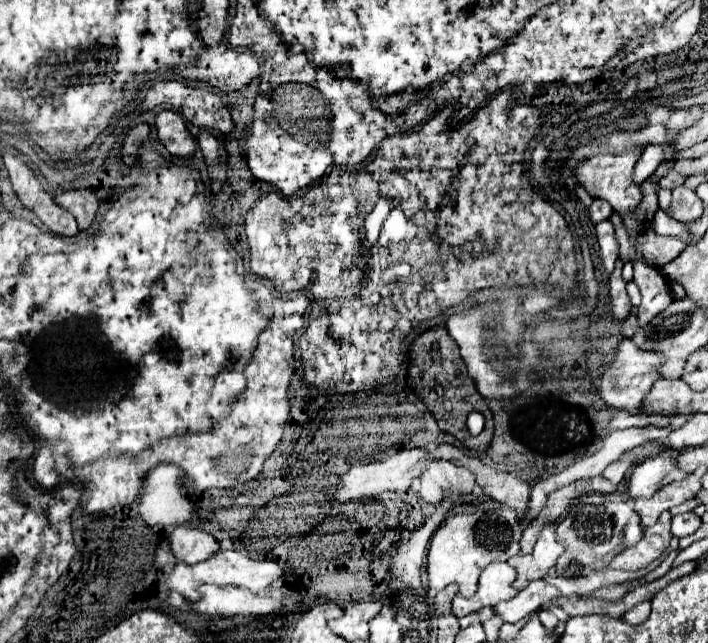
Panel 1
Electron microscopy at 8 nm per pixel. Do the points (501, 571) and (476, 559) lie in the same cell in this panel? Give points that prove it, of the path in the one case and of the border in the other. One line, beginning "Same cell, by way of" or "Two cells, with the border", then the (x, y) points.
Two cells, with the border (458, 593), (464, 597), (471, 597), (478, 590), (478, 581), (481, 572), (489, 564), (492, 564), (494, 561), (508, 561)

